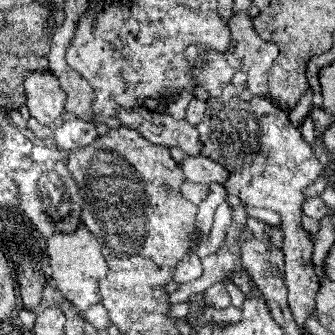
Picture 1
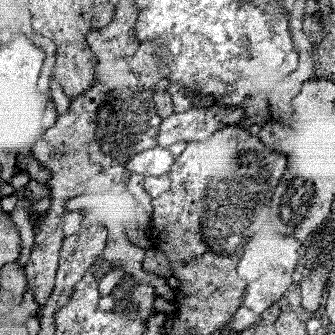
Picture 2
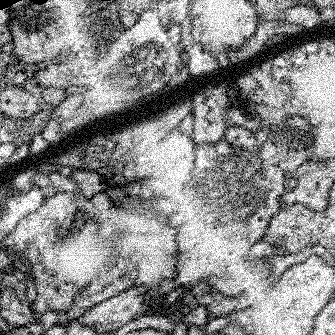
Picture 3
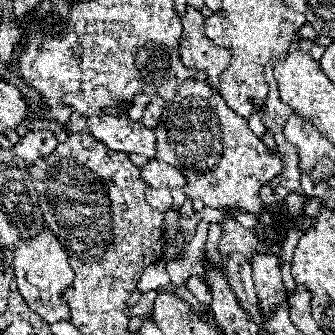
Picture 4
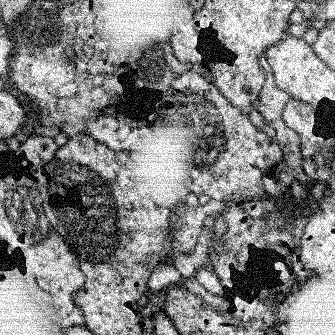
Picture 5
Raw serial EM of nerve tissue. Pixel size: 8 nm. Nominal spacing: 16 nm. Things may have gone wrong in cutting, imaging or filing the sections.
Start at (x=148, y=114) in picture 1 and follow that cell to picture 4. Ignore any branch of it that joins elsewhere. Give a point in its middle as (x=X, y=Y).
(x=122, y=135)

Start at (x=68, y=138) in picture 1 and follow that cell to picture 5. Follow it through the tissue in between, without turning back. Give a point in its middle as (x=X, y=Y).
(x=35, y=151)

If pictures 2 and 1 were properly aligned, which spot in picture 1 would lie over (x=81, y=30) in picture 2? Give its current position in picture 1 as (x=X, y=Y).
(x=283, y=44)

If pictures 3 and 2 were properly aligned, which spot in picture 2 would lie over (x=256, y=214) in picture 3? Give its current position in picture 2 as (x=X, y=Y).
(x=97, y=103)

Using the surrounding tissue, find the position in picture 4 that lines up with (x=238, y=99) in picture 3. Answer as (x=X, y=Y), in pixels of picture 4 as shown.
(x=119, y=107)

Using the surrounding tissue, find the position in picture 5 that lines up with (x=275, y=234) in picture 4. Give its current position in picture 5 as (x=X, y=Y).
(x=281, y=221)

